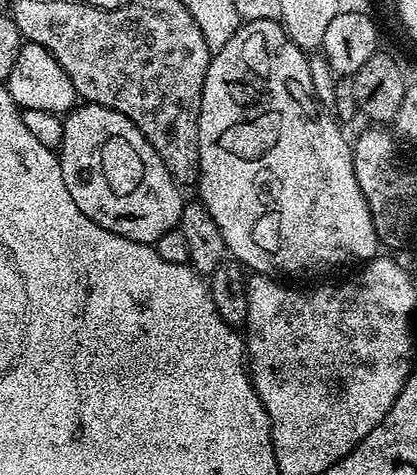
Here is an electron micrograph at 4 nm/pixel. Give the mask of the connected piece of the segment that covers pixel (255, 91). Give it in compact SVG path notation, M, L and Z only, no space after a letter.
M271 19L246 21L237 29L235 36L231 36L231 40L227 40L227 44L223 44L223 48L216 51L216 53L210 57L207 76L205 77L203 92L201 93L201 111L199 112L199 164L201 165L201 172L195 183L195 189L201 193L198 194L199 200L205 206L205 210L211 214L211 220L215 220L215 224L219 224L219 228L223 232L226 251L228 251L228 253L232 255L242 267L248 268L253 274L267 274L270 276L285 276L281 274L321 274L324 270L333 270L336 266L343 265L344 262L353 262L356 258L361 258L360 260L368 260L378 253L377 238L379 238L379 232L373 223L373 213L361 191L359 180L355 178L353 147L350 139L345 139L345 134L341 129L343 129L342 123L338 121L332 113L326 112L321 103L315 98L315 88L311 84L311 72L309 71L309 59L306 51L302 50L293 42L288 32L285 30L284 25L282 25L280 21L273 21Z

